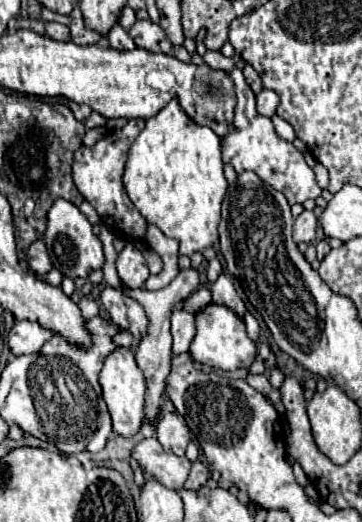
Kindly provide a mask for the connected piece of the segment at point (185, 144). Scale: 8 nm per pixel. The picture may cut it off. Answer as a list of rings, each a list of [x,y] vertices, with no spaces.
[[[172,98],[166,108],[146,120],[146,128],[130,146],[122,182],[132,204],[146,218],[146,222],[158,226],[168,238],[176,238],[180,242],[180,254],[192,256],[194,252],[202,252],[206,246],[212,246],[218,240],[220,204],[228,190],[222,166],[224,164],[220,158],[220,138],[208,126],[196,124],[180,108],[178,98]]]

